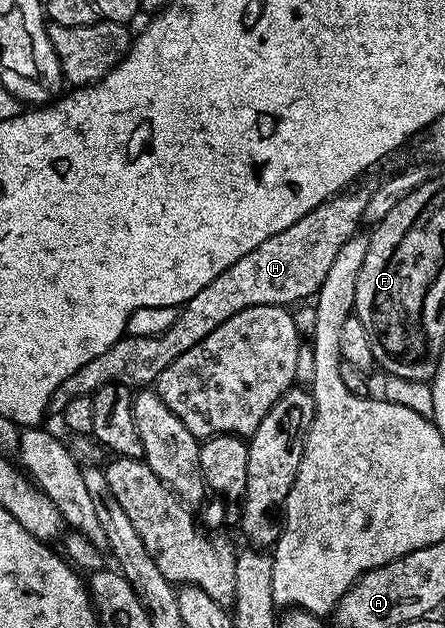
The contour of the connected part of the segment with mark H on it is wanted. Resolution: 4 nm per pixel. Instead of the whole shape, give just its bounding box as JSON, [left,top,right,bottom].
[49,189,371,417]

